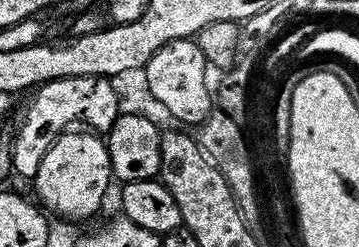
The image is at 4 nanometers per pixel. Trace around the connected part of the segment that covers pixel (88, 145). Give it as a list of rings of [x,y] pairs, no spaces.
[[[78,131],[60,134],[52,147],[48,147],[44,159],[40,159],[40,167],[32,178],[32,185],[38,192],[37,200],[51,214],[59,213],[62,217],[71,217],[72,220],[78,221],[81,217],[92,216],[101,207],[102,200],[110,189],[112,174],[105,140],[94,131],[74,132]]]

